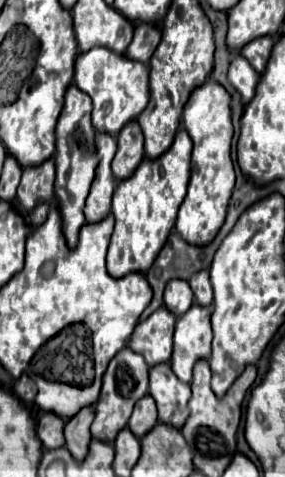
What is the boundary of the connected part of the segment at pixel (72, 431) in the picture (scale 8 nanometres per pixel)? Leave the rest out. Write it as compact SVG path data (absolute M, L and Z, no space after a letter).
M85 407L83 411L79 411L75 417L71 417L65 423L65 439L67 439L67 449L73 455L75 461L83 461L89 453L89 443L91 443L91 427L93 421L93 409Z

